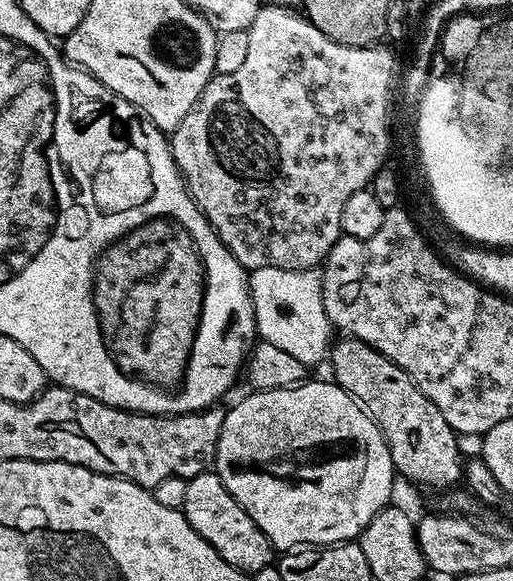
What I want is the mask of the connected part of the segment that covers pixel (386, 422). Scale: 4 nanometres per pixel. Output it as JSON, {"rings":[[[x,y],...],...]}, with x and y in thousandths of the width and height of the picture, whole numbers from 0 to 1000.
{"rings":[[[676,577],[645,596],[645,654],[680,676],[710,704],[710,713],[737,735],[752,756],[760,776],[766,809],[811,835],[828,835],[834,842],[879,843],[901,828],[901,788],[893,762],[877,728],[862,716],[862,707],[823,680],[823,673],[752,611],[729,597],[700,587],[696,580]]]}

